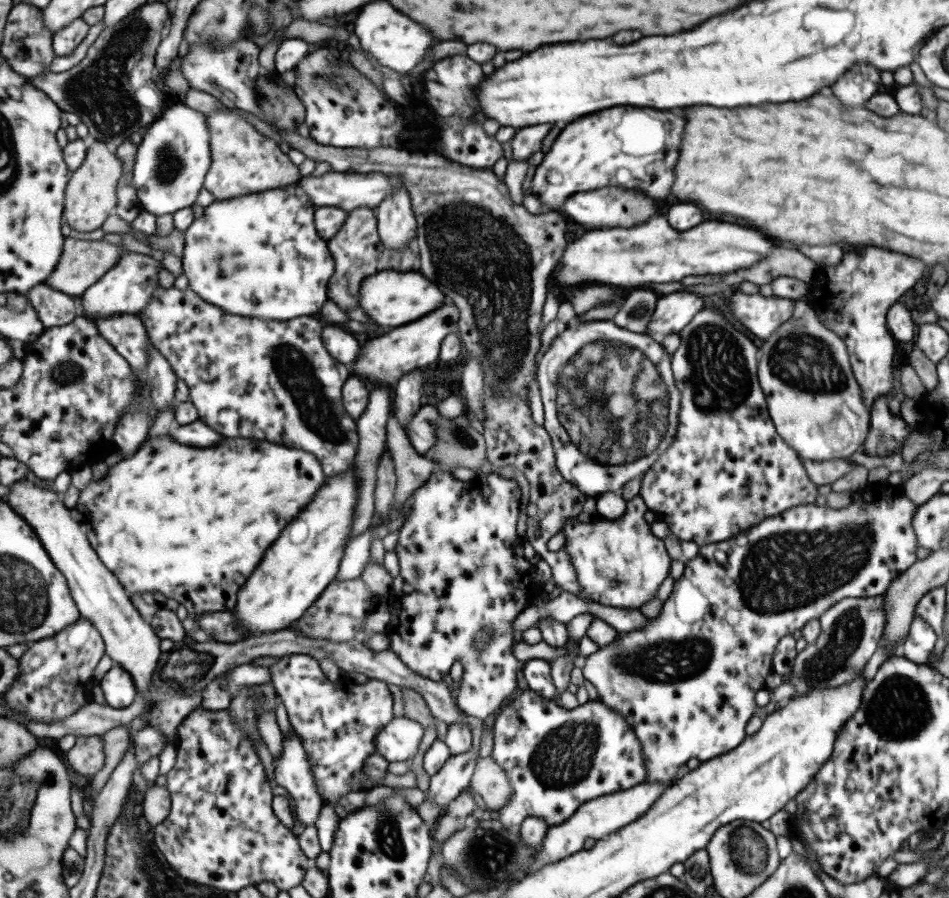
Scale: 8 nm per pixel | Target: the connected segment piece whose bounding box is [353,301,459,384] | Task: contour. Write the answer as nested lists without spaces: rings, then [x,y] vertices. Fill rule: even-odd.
[[[443,301],[443,306],[429,311],[417,320],[390,328],[381,333],[381,336],[369,340],[357,358],[357,364],[353,364],[353,374],[363,378],[369,384],[375,382],[397,382],[401,374],[407,374],[411,370],[423,369],[433,364],[438,358],[441,341],[452,333],[457,333],[456,322],[459,318],[456,304]],[[375,378],[375,380],[369,380]]]

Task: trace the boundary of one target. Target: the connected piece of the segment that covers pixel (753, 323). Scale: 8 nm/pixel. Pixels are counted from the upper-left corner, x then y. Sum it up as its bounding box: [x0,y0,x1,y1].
[729,294,793,338]

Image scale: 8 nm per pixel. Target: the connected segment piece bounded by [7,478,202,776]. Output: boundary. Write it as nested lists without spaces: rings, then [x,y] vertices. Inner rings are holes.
[[[25,478],[12,484],[12,490],[7,494],[9,504],[23,515],[38,532],[41,542],[56,562],[57,568],[68,579],[68,585],[73,595],[73,602],[79,607],[81,617],[89,619],[101,631],[106,642],[106,654],[114,664],[122,666],[132,673],[137,685],[138,694],[148,700],[154,700],[157,709],[143,711],[142,718],[148,721],[149,726],[162,730],[168,743],[158,756],[160,759],[159,773],[166,776],[175,768],[177,728],[192,708],[200,706],[200,692],[191,693],[189,696],[174,695],[158,691],[154,682],[154,674],[160,664],[163,652],[162,638],[153,628],[152,623],[147,624],[133,601],[128,590],[118,576],[109,570],[109,567],[100,559],[100,555],[93,548],[88,535],[81,530],[81,522],[75,518],[75,511],[59,502],[57,491],[53,488],[43,489],[35,486]]]

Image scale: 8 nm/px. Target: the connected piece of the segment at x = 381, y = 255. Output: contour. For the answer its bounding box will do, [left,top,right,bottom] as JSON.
[326,206,413,308]

